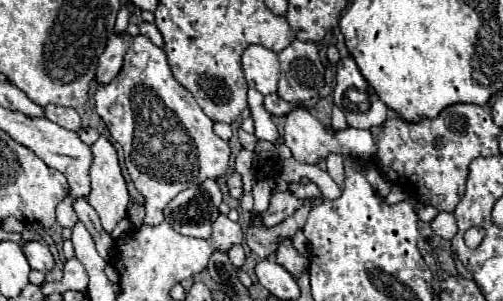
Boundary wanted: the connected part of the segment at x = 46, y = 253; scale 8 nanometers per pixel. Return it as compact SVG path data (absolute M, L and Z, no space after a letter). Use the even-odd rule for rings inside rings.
M27 241L21 249L23 249L31 269L37 269L37 271L45 273L45 271L49 271L55 265L53 255L51 255L47 243L43 243L43 241Z

